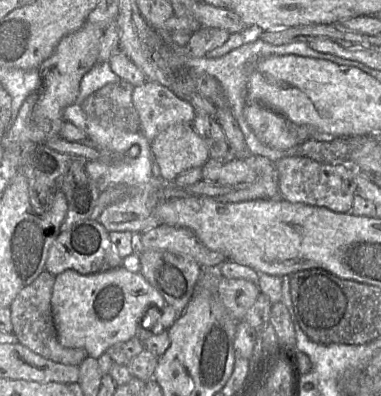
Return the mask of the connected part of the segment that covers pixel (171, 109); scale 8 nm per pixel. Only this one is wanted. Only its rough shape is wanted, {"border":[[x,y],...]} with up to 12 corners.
{"border":[[151,80],[132,102],[150,145],[169,126],[192,124],[190,102]]}

